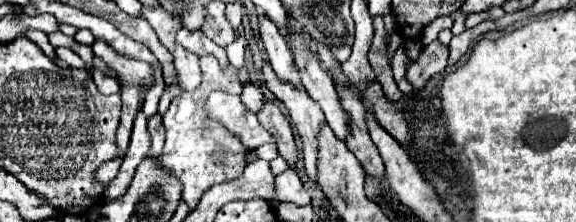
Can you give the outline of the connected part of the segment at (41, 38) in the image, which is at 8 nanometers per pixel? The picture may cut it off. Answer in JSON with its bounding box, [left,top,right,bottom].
[26,31,54,59]

